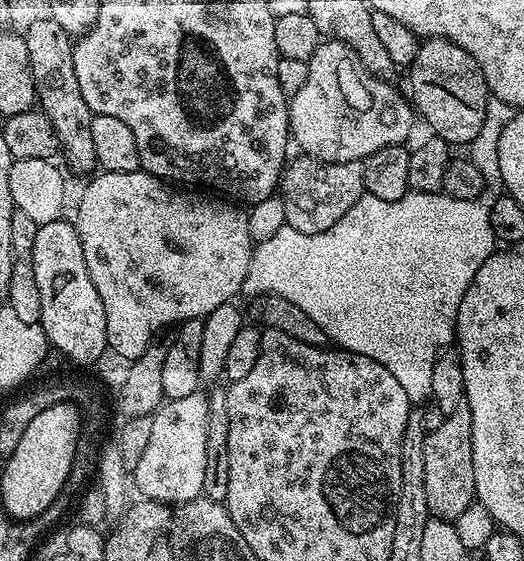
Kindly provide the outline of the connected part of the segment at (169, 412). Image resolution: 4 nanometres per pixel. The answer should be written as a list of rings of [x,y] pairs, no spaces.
[[[198,390],[186,398],[170,400],[160,405],[151,417],[153,429],[134,471],[134,488],[145,500],[158,500],[162,504],[184,504],[197,499],[204,491],[206,478],[206,426],[208,425],[208,396]]]

